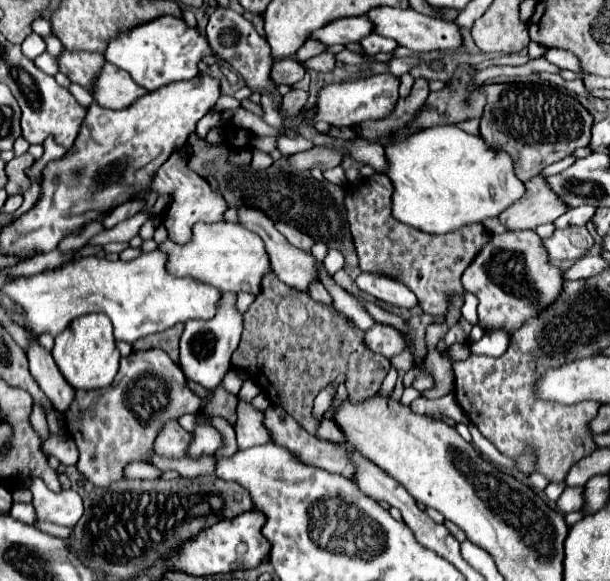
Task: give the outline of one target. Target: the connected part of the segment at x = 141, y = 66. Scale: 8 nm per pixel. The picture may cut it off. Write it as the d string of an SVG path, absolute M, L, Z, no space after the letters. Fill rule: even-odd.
M158 17L154 23L138 25L130 31L124 31L118 39L112 39L106 49L106 61L128 71L136 83L148 91L156 91L176 81L188 81L198 75L196 63L204 55L212 55L212 49L206 37L198 29L190 29L184 19L178 17Z

